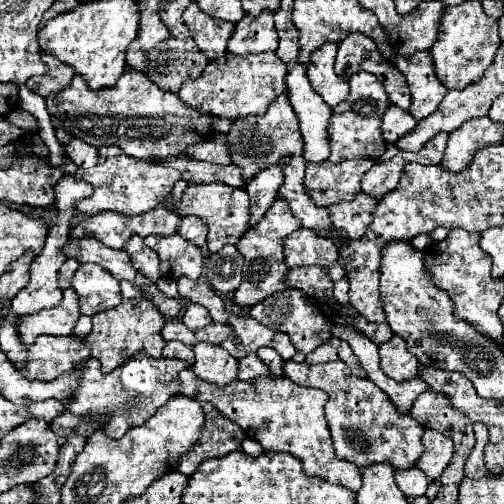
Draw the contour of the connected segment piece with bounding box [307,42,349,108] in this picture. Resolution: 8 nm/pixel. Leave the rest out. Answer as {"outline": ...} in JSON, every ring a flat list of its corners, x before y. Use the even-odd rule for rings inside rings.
{"outline":[[325,44,311,54,311,64,307,70,307,78,313,84,313,90,329,104,331,108,343,102,349,94,349,84,345,78,337,76,333,70,337,56,337,44]]}

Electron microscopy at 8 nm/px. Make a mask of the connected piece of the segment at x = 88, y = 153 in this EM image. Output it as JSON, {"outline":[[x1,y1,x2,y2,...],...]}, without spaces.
{"outline":[[71,138,65,148,69,150,69,158,77,164,77,166,95,166,97,162,97,148,85,144,79,138]]}

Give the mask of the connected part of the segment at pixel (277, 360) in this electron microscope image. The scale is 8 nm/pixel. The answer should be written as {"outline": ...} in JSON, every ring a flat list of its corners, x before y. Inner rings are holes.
{"outline":[[261,348,261,350,257,350,257,356,267,364,267,368,275,376,283,376,283,360,281,360,281,356,273,348]]}

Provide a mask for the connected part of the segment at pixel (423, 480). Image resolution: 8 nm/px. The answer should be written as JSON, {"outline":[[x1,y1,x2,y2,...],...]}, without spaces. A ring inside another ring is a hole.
{"outline":[[409,468,403,472,395,474,395,482,397,488,407,496,407,498,417,498,423,496,427,490,427,476,421,474,421,470,417,468]]}

